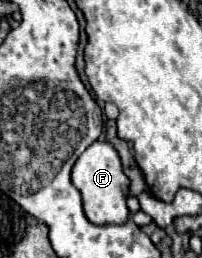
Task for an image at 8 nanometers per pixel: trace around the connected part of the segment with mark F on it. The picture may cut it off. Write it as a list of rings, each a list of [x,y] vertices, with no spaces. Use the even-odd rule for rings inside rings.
[[[93,142],[75,162],[71,180],[83,196],[83,210],[93,224],[125,224],[129,220],[129,208],[125,204],[129,178],[123,174],[119,154],[109,142]]]

